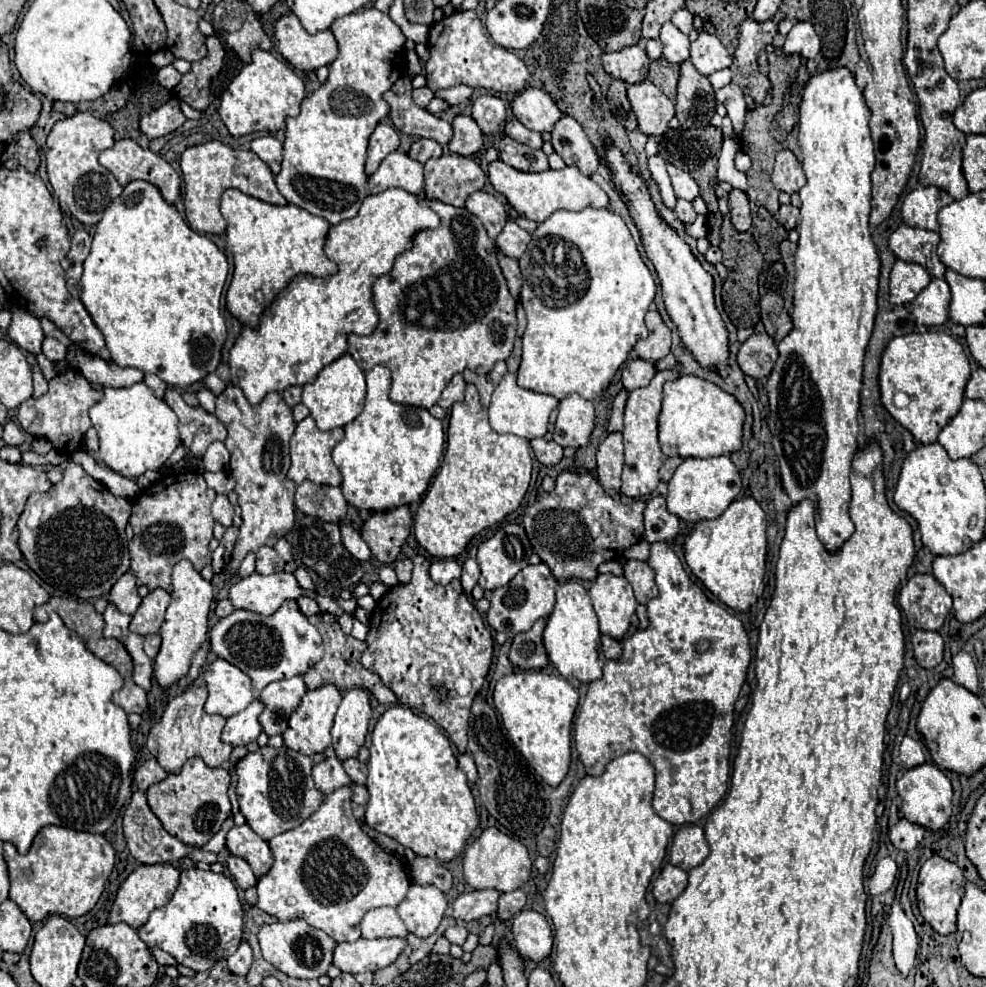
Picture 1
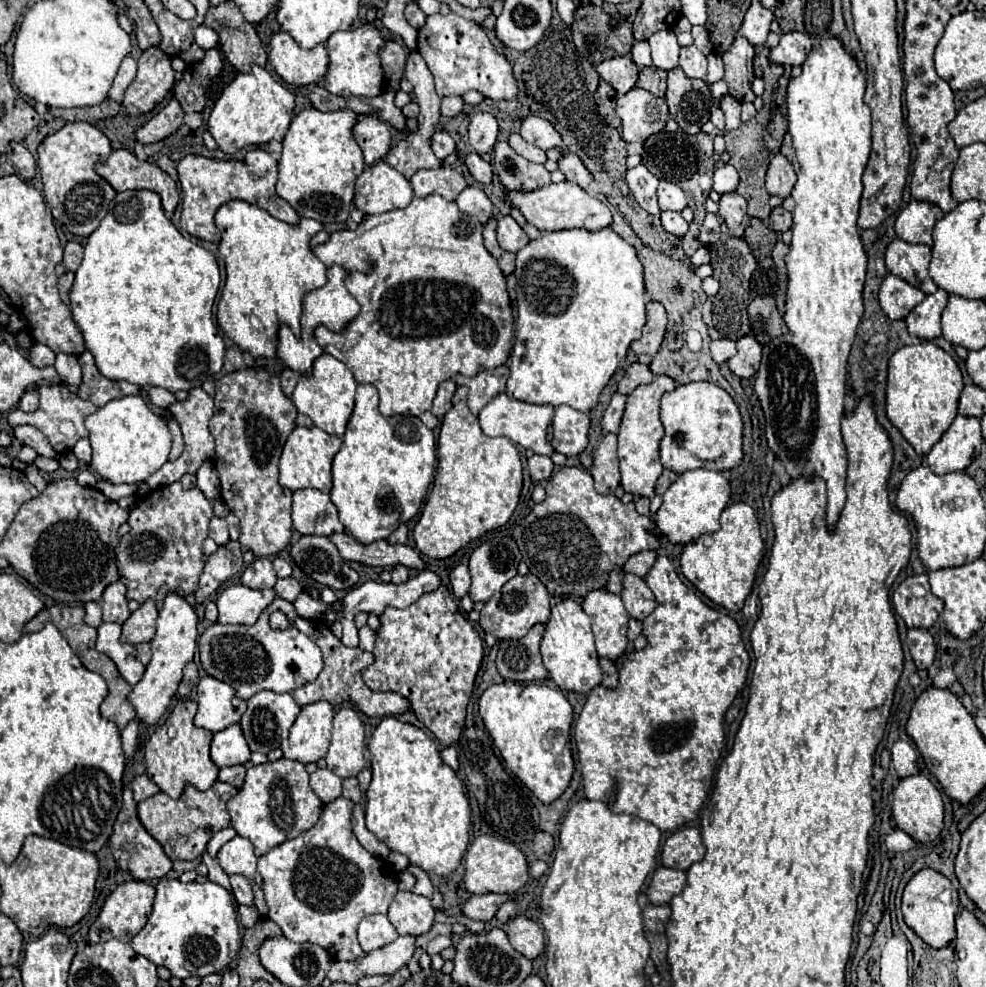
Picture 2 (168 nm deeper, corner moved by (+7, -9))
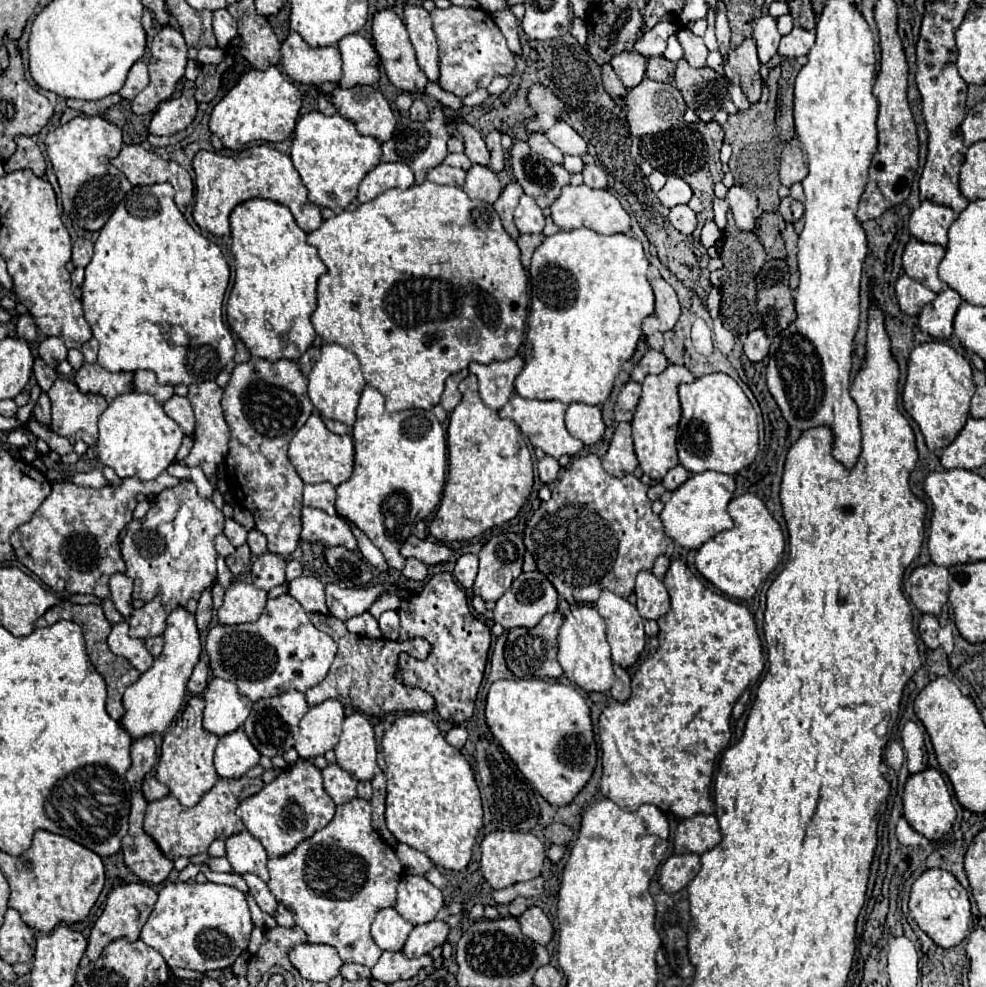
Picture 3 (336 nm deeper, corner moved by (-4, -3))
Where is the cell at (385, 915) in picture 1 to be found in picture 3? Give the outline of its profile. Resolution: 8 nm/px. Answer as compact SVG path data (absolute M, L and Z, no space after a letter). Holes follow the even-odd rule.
M384 908L372 922L372 938L380 950L402 950L412 928L394 908Z

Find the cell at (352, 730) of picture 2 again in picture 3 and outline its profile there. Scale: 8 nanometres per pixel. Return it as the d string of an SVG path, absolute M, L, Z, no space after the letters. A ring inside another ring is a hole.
M354 712L344 718L340 742L334 746L336 762L356 780L372 780L380 770L376 764L374 728L364 714Z

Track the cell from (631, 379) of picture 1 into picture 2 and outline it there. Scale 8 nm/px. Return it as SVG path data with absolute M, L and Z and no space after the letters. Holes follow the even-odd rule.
M633 362L633 364L625 370L625 374L623 374L621 382L619 382L619 392L621 392L621 394L631 394L637 386L649 384L651 380L653 380L653 374L651 374L649 366L645 366L645 364L641 364L641 362Z

